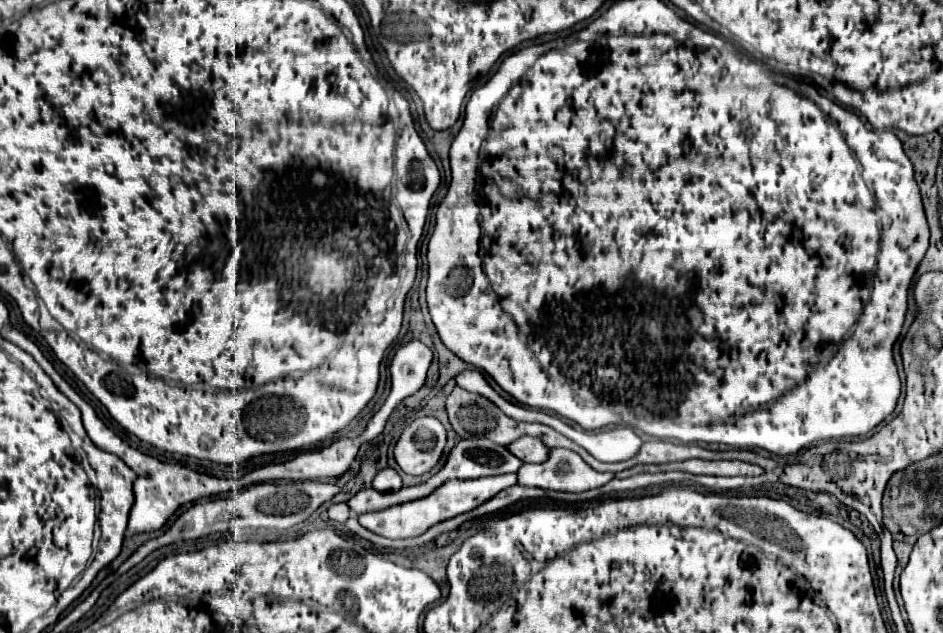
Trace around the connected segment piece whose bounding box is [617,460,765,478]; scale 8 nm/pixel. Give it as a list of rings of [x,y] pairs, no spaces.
[[[685,460],[671,464],[651,464],[651,466],[633,466],[617,474],[617,478],[629,478],[641,472],[667,472],[683,470],[689,474],[709,474],[709,476],[761,476],[765,470],[761,466],[737,460]]]

